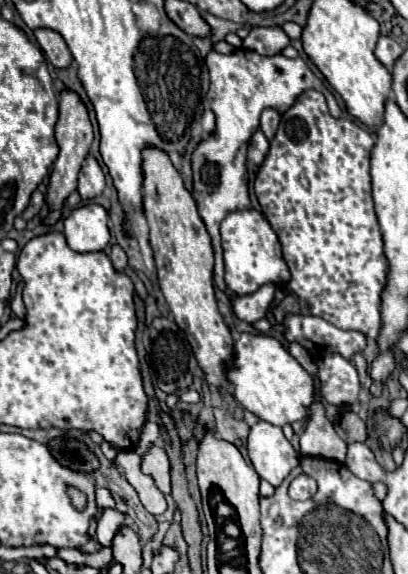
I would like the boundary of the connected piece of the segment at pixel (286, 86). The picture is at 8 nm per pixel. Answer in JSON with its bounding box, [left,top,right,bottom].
[191,50,341,292]

